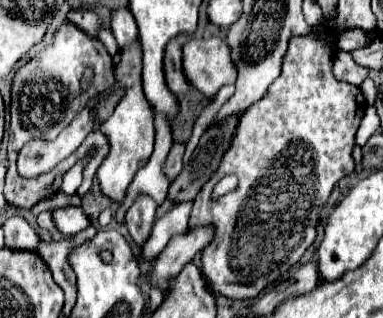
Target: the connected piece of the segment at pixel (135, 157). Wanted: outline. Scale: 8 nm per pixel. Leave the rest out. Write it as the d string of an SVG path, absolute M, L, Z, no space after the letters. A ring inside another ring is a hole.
M133 43L133 47L127 47L125 51L121 51L121 63L115 67L117 83L115 83L115 89L109 89L109 91L119 89L123 95L119 97L111 115L101 121L101 129L99 129L101 133L107 135L111 151L109 151L107 159L101 163L97 177L101 183L101 191L115 203L123 203L127 187L131 185L135 173L149 161L149 157L153 153L153 145L155 145L155 125L153 125L155 117L143 95L141 69L143 69L141 45Z

